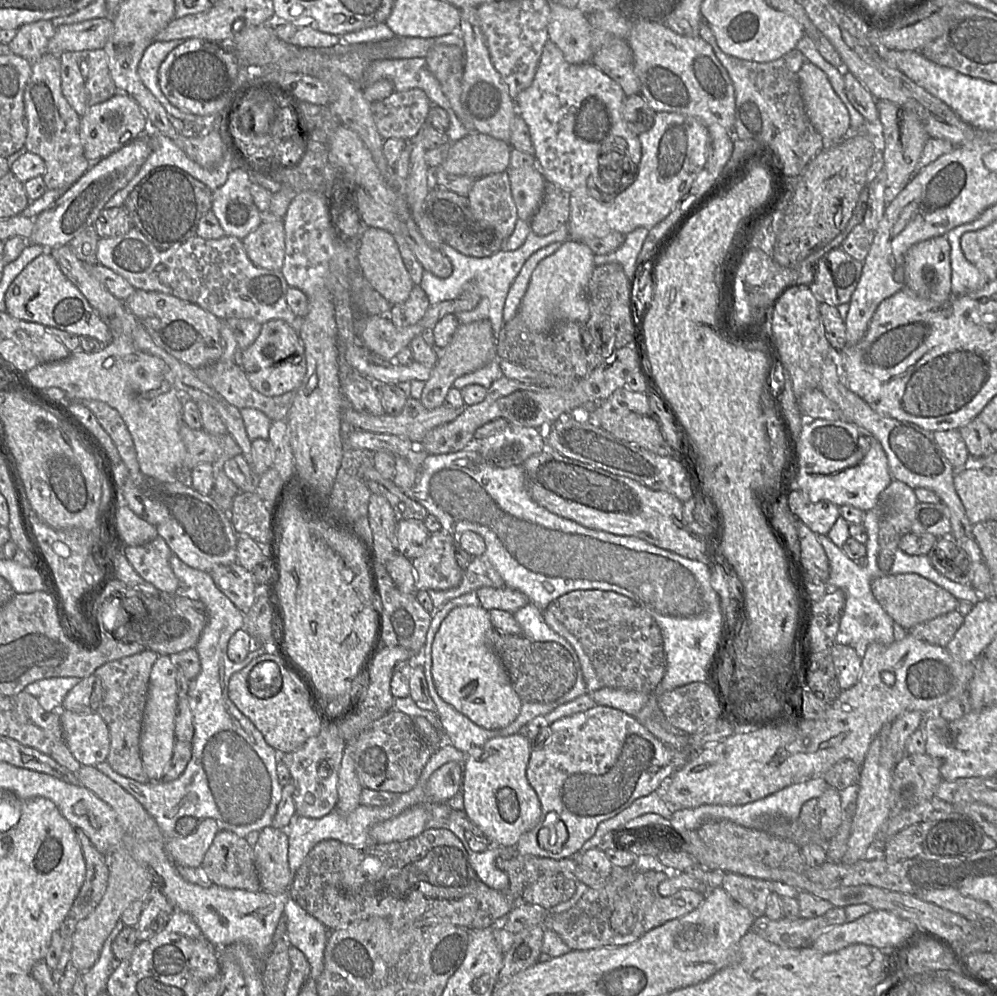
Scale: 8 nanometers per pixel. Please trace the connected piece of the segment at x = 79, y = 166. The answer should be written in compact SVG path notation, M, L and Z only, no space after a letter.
M46 53L31 65L32 74L24 92L27 136L24 148L40 156L46 171L42 176L48 190L67 190L90 167L80 138L80 116L61 90L59 55Z

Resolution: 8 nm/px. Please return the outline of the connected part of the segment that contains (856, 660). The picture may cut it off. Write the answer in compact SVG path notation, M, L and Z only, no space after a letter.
M839 642L832 646L831 654L841 690L852 688L860 677L862 656L853 646Z

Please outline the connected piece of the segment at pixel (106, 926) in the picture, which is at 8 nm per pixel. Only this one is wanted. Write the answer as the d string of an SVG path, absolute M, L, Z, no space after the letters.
M118 850L109 854L109 881L106 892L97 908L85 919L78 922L72 936L70 964L80 974L88 971L98 960L103 945L125 909L136 900L143 900L154 886L148 872L140 866L126 850Z

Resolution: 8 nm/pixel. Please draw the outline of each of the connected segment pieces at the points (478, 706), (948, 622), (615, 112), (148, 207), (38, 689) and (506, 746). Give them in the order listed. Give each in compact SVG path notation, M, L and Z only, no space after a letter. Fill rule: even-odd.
M459 606L453 608L442 621L432 644L432 677L439 696L473 723L486 729L499 729L509 725L518 715L521 699L515 692L500 659L488 648L489 633L495 630L489 611L482 607Z
M957 611L938 616L907 630L908 634L928 643L946 647L964 622L964 616Z
M548 39L548 41L545 43L543 47L539 64L537 66L536 73L531 86L526 90L520 92L514 100L517 108L517 113L522 117L522 119L526 122L529 128L531 141L535 149L534 158L546 181L556 184L557 186L559 186L560 188L562 188L563 190L567 191L570 194L575 190L585 190L590 196L592 196L600 203L611 202L618 194L623 192L635 181L642 152L641 152L641 143L639 141L638 135L634 134L629 129L627 123L625 122L622 116L622 109L626 98L627 96L625 95L621 86L617 84L615 81L613 81L609 76L607 76L605 73L603 73L601 70L599 70L591 63L585 63L583 65L574 65L568 63L564 59L563 54L559 50L559 48ZM612 152L617 153L619 156L622 157L622 159L624 156L630 159L630 171L625 172L625 177L623 179L622 186L607 185L602 181L601 178L602 168L607 169L609 167L608 166L601 167L599 164L599 157L601 155L609 154Z
M160 166L151 171L131 191L124 202L133 227L143 233L159 250L178 248L197 236L201 218L212 208L213 191L203 182L176 166Z
M77 677L47 678L27 685L23 691L38 698L45 710L61 710L65 696L80 681Z
M521 733L487 740L466 754L463 765L463 811L491 844L514 847L520 836L534 827L541 815L536 792L526 778L532 746Z

